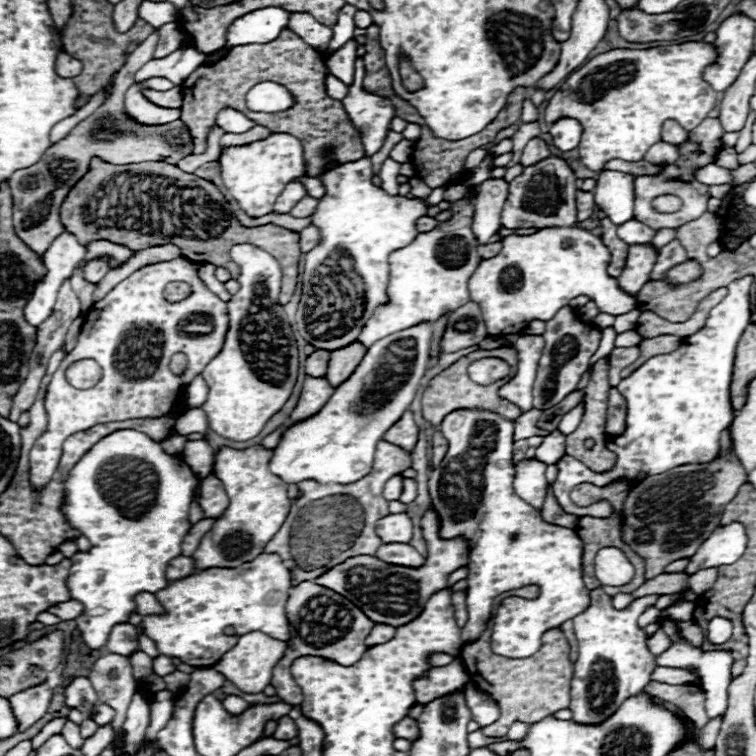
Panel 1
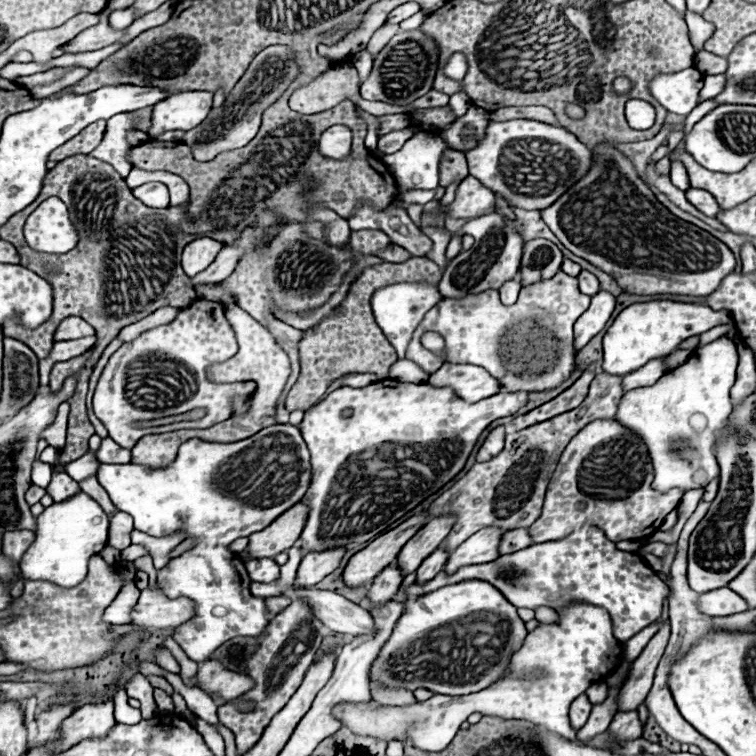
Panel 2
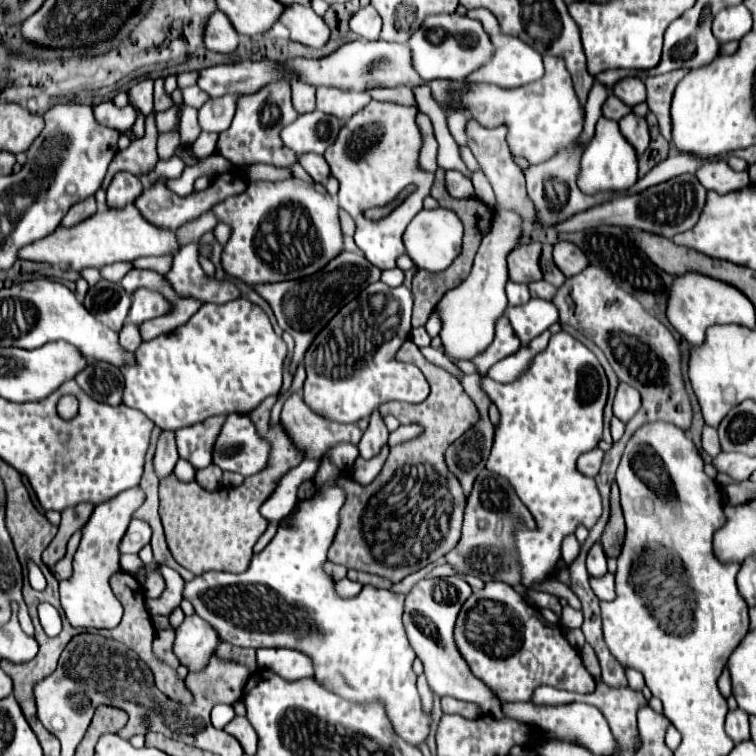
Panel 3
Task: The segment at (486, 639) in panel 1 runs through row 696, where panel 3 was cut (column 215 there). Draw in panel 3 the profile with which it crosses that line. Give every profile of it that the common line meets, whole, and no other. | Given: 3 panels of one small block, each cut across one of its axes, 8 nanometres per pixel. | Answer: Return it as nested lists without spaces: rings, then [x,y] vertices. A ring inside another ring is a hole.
[[[270,396],[256,410],[252,410],[252,414],[248,414],[256,426],[256,432],[270,444],[270,472],[258,472],[248,476],[242,486],[222,488],[218,492],[206,492],[196,482],[178,482],[174,474],[160,482],[160,516],[168,548],[176,562],[196,576],[208,570],[244,572],[248,568],[252,548],[268,526],[266,518],[258,512],[260,504],[274,492],[278,480],[302,462],[302,454],[292,446],[282,426],[270,426],[270,410],[274,402],[276,398]]]

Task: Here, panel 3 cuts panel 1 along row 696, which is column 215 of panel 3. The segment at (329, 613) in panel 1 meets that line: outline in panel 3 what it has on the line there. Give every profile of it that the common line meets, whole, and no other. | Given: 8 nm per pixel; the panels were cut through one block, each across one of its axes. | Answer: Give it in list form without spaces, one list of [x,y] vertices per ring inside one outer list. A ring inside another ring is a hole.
[[[190,242],[178,250],[178,254],[174,256],[174,264],[168,274],[168,280],[172,282],[172,286],[182,284],[178,292],[182,290],[186,296],[200,298],[202,302],[230,302],[240,296],[238,288],[232,282],[226,282],[226,280],[218,282],[204,274],[204,270],[198,264],[196,242]]]

